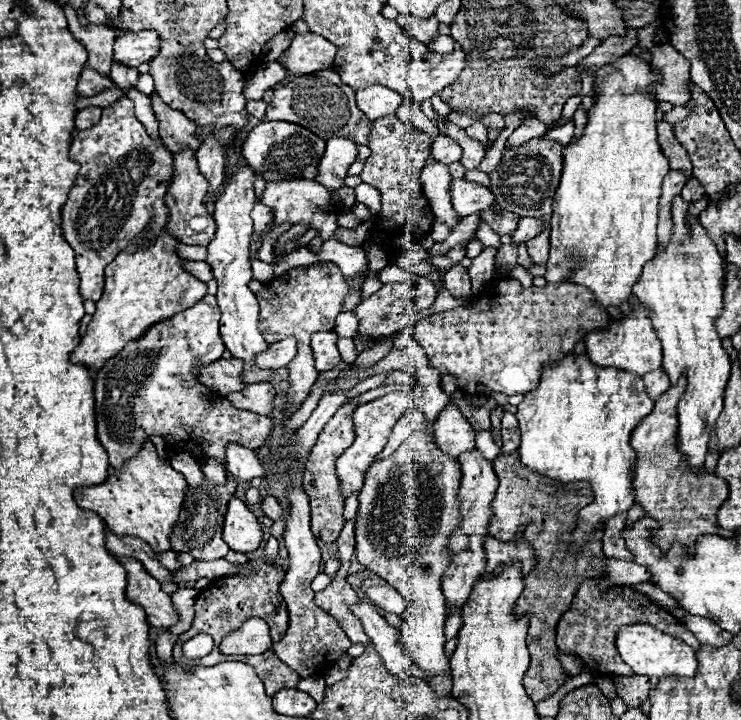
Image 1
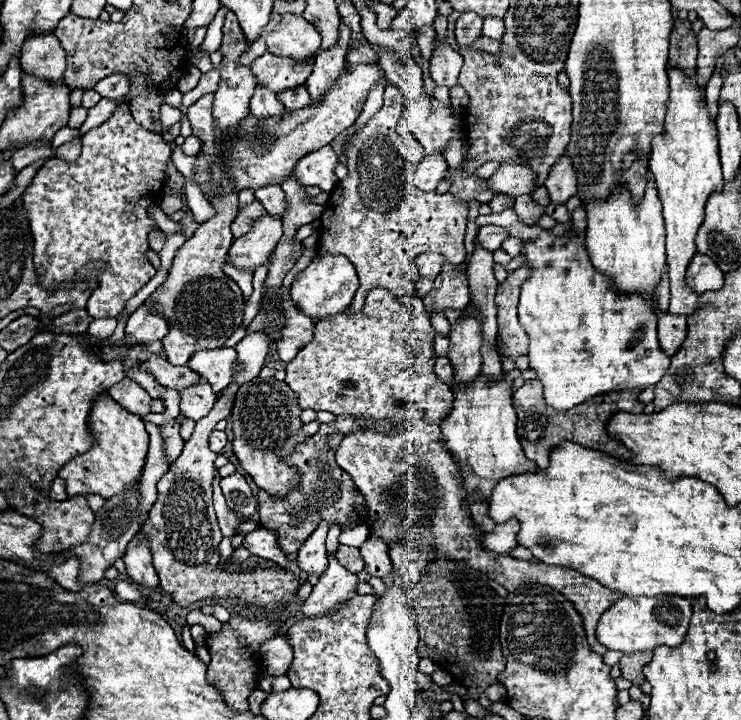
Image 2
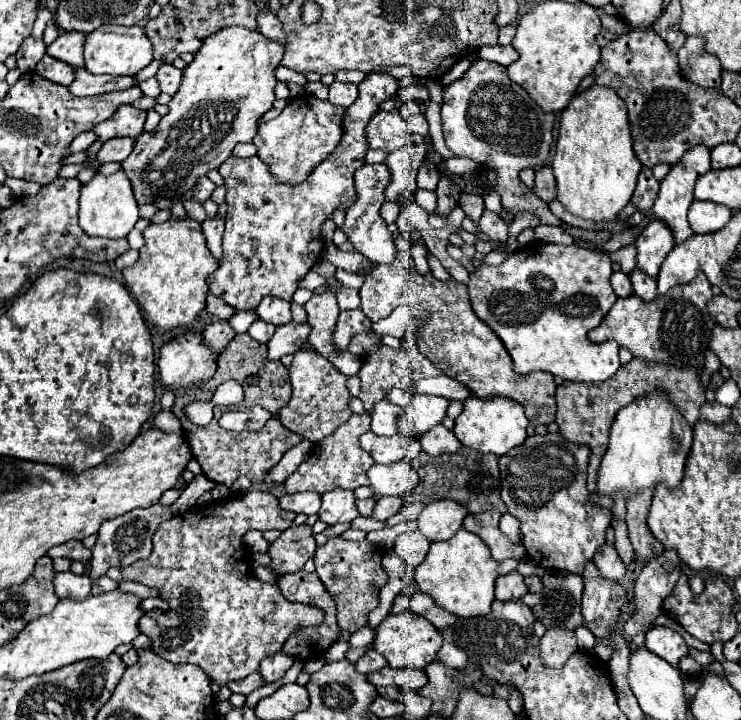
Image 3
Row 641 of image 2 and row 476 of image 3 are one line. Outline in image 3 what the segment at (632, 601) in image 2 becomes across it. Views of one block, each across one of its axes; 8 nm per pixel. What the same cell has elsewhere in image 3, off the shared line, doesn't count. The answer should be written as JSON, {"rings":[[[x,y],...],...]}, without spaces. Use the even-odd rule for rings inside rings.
{"rings":[[[660,392],[648,394],[624,406],[610,430],[608,450],[598,470],[598,494],[612,496],[622,492],[628,500],[636,492],[646,488],[654,490],[658,484],[676,488],[682,482],[686,458],[692,448],[692,428],[686,424],[682,414],[672,408],[666,396]]]}

